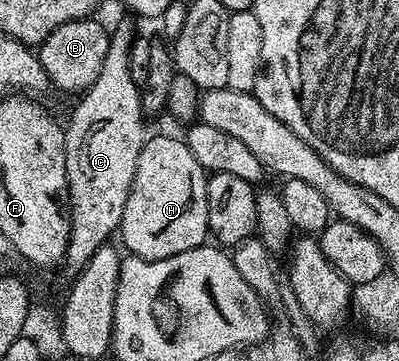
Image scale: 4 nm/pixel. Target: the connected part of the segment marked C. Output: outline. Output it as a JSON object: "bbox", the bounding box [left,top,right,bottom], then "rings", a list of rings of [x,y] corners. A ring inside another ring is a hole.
{"bbox":[65,26,145,272],"rings":[[[127,26],[110,31],[109,52],[97,80],[78,99],[71,119],[65,122],[65,168],[71,211],[71,235],[65,266],[78,272],[89,264],[97,248],[108,245],[121,224],[125,200],[137,172],[137,156],[145,141],[141,86],[129,73],[133,35]]]}

